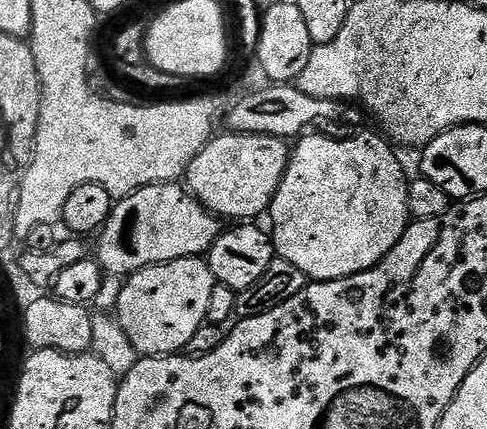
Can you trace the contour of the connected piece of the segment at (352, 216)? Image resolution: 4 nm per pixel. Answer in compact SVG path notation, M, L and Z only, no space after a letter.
M363 131L356 136L346 137L343 141L338 141L332 137L322 137L319 133L298 138L291 150L291 162L281 179L281 187L277 187L277 195L271 200L269 232L272 241L275 243L275 252L282 260L293 263L293 267L305 271L305 275L311 281L336 281L342 277L357 275L371 269L382 257L389 255L389 251L393 251L393 247L397 247L397 243L405 235L408 224L412 220L409 203L407 202L409 177L403 174L403 165L399 162L398 155L394 153L396 150L382 136L379 136L380 138L374 137L373 134L367 132Z

